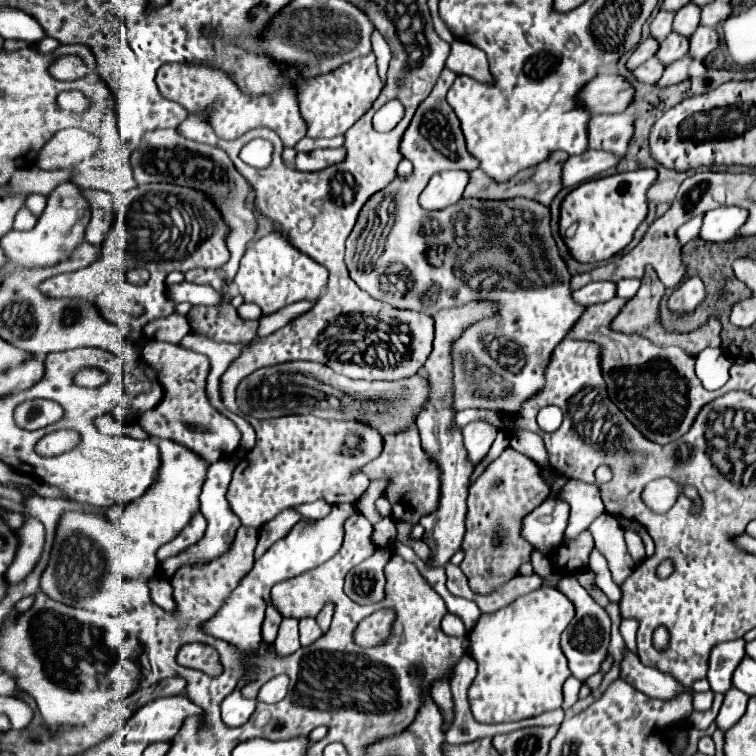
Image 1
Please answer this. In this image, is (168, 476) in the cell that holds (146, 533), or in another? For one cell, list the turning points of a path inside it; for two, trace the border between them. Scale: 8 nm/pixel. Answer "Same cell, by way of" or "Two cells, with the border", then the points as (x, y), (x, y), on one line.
Same cell, by way of (155, 516)

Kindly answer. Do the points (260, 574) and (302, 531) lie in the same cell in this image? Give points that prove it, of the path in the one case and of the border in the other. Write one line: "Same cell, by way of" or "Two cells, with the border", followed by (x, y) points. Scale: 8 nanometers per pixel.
Same cell, by way of (269, 572)

